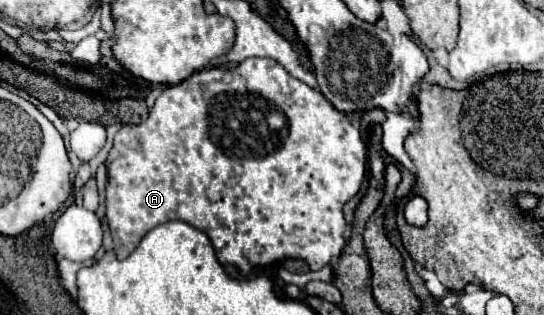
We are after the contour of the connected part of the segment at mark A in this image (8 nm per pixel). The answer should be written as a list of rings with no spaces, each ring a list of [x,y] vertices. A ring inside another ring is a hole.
[[[251,57],[243,63],[239,63],[235,69],[213,67],[213,69],[197,71],[189,79],[181,81],[179,85],[167,87],[157,97],[145,123],[123,125],[113,139],[113,147],[105,161],[107,171],[105,205],[107,205],[107,221],[109,221],[111,237],[115,241],[115,253],[119,259],[125,259],[139,245],[139,241],[145,237],[147,231],[151,231],[153,227],[167,223],[171,219],[181,219],[181,221],[193,225],[195,229],[207,233],[221,265],[227,265],[227,263],[237,265],[241,269],[241,273],[249,273],[255,265],[271,265],[271,263],[287,259],[287,257],[303,259],[311,271],[319,271],[333,257],[339,257],[345,247],[343,207],[361,189],[361,183],[365,177],[365,155],[367,155],[367,151],[361,141],[359,129],[351,123],[351,119],[347,115],[335,111],[331,107],[331,103],[317,89],[311,89],[309,85],[291,77],[277,61]]]

